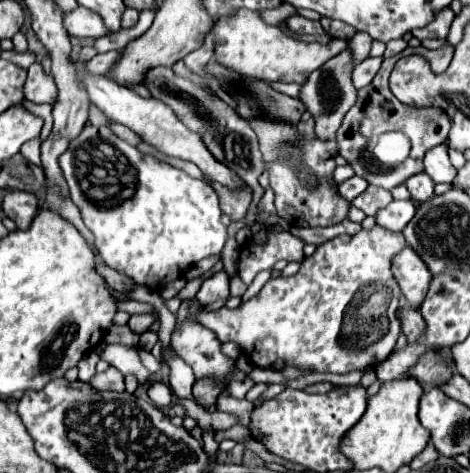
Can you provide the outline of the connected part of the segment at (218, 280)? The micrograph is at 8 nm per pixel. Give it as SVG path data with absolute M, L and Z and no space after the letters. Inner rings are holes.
M216 271L214 275L210 275L210 277L206 277L204 281L202 281L202 285L200 285L200 289L198 289L198 293L196 293L196 299L202 303L202 305L206 305L206 303L214 303L216 299L222 299L222 297L226 297L228 301L226 301L226 305L230 307L230 309L234 309L240 305L240 297L232 297L230 295L230 285L228 285L228 275L226 275L226 271Z

